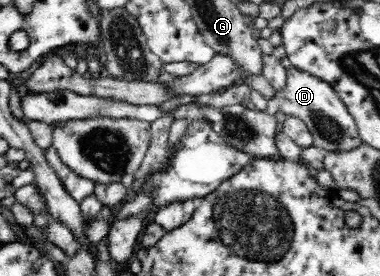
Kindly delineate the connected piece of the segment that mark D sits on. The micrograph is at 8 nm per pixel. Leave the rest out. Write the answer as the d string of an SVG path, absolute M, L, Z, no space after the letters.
M293 67L286 71L285 85L275 91L274 96L267 102L267 113L275 116L275 113L282 111L286 116L301 119L312 134L314 145L327 152L358 148L363 143L358 135L359 130L335 88L327 81L301 69Z

